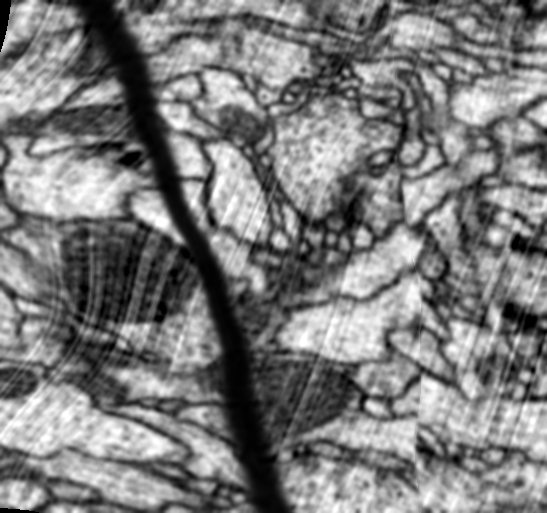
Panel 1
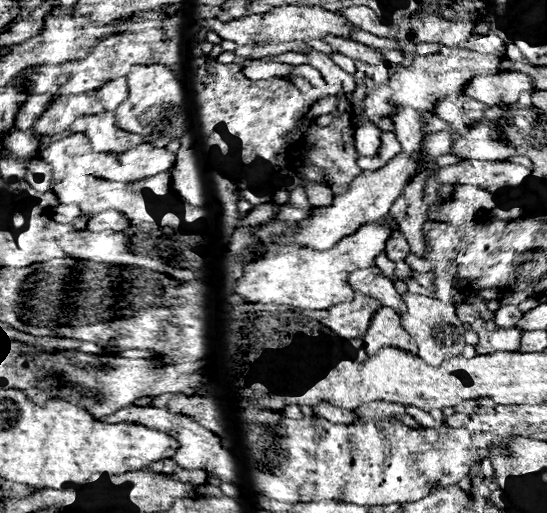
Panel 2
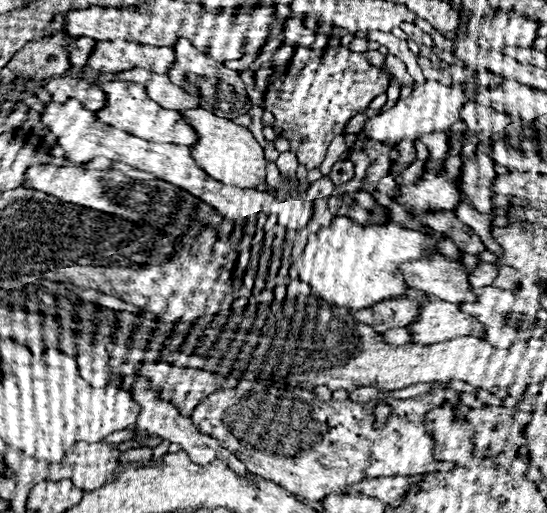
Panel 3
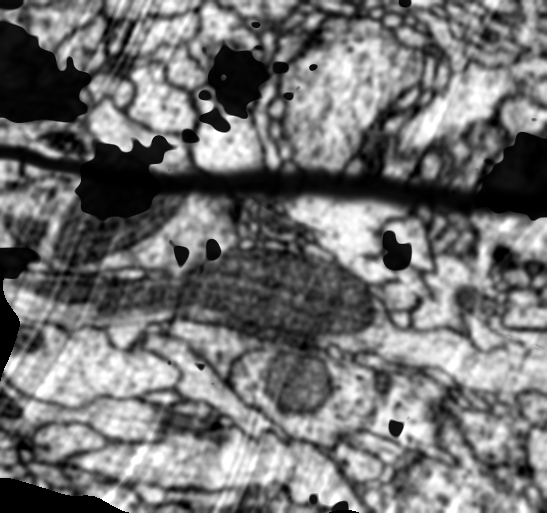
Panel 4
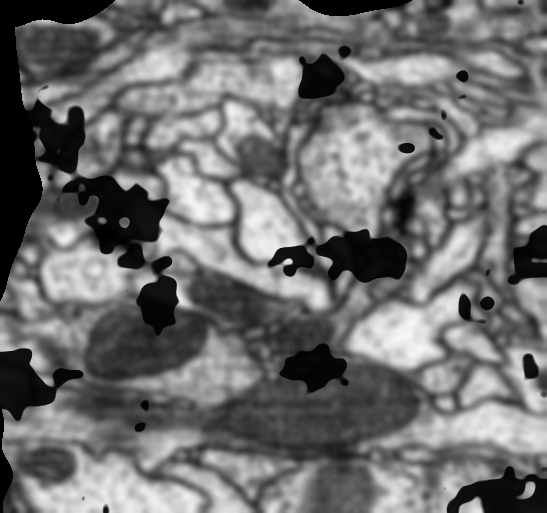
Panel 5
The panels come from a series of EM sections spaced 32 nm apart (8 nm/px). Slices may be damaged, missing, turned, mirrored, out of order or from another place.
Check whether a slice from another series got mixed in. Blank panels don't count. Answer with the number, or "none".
none

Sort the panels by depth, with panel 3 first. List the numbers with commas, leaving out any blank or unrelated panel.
3, 4, 5, 2, 1

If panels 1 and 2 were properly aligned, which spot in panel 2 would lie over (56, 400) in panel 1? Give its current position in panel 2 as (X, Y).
(55, 424)

